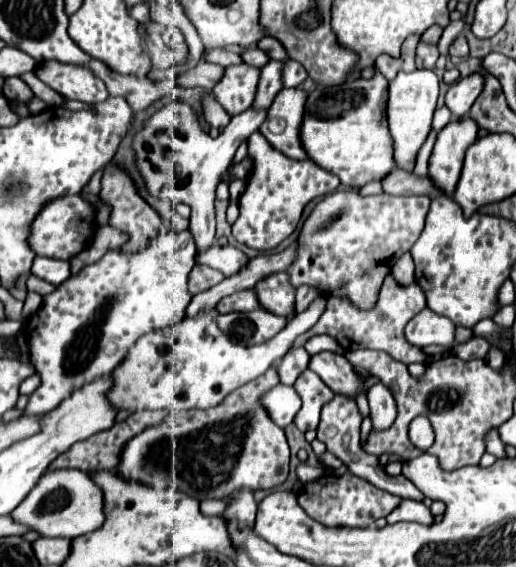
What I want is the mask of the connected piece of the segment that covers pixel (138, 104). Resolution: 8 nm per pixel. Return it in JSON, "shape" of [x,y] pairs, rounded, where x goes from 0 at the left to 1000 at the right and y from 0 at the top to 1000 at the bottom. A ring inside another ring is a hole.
{"shape":[[[180,106],[172,120],[200,141],[207,145],[207,159],[215,169],[234,169],[250,180],[250,187],[269,198],[281,194],[289,183],[297,183],[312,169],[328,169],[331,162],[331,145],[312,145],[297,148],[285,138],[262,138],[262,134],[234,134],[219,123],[211,123],[200,109]]]}

